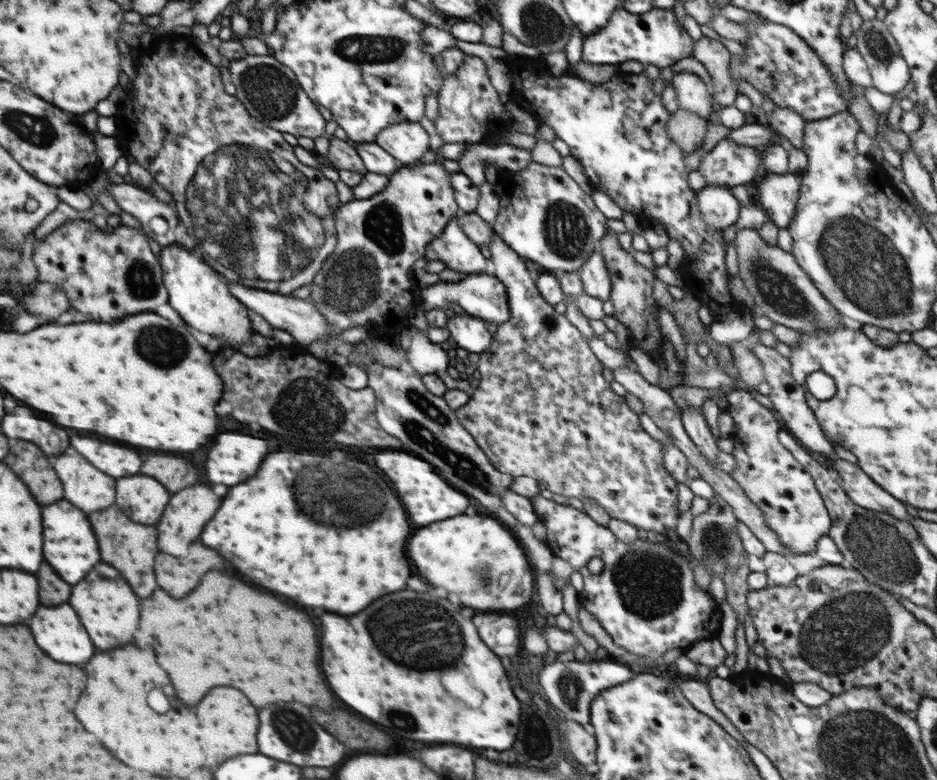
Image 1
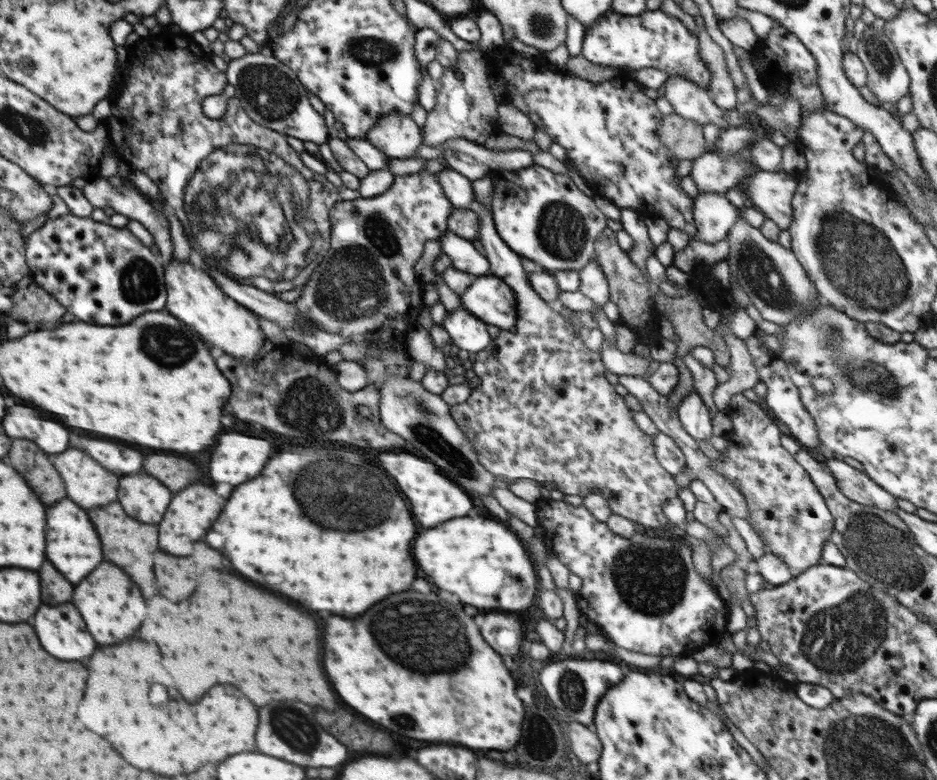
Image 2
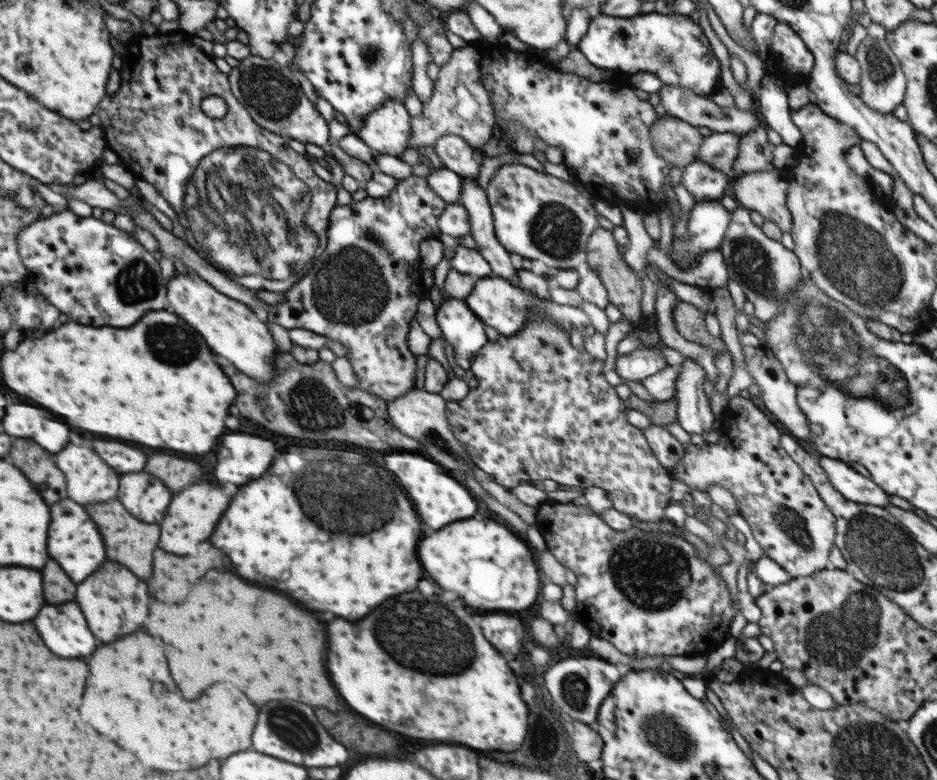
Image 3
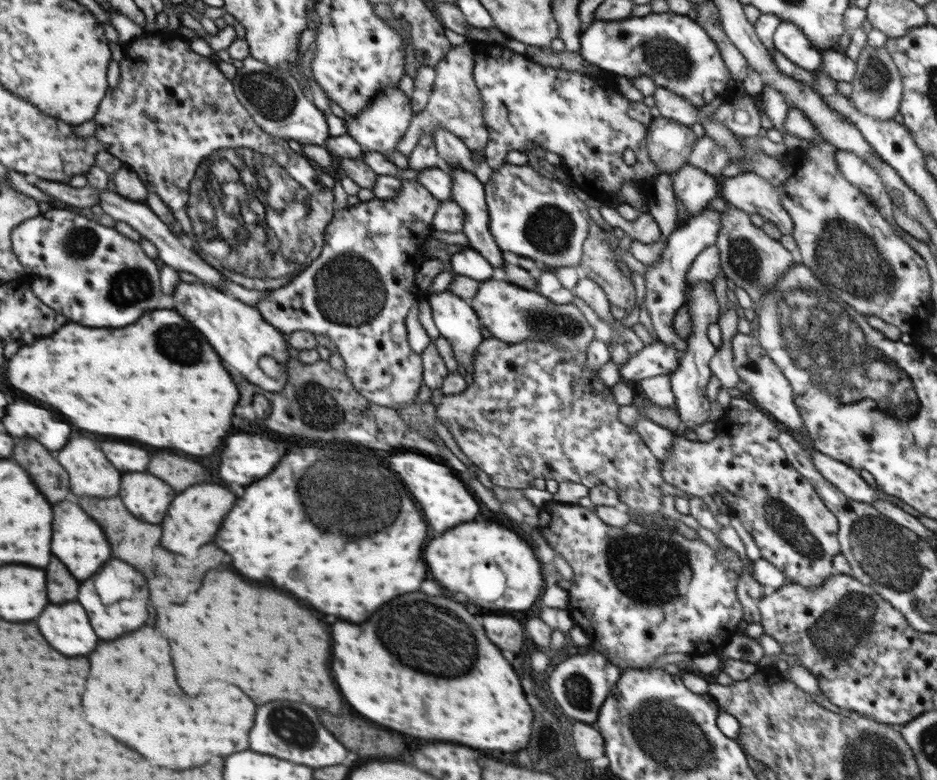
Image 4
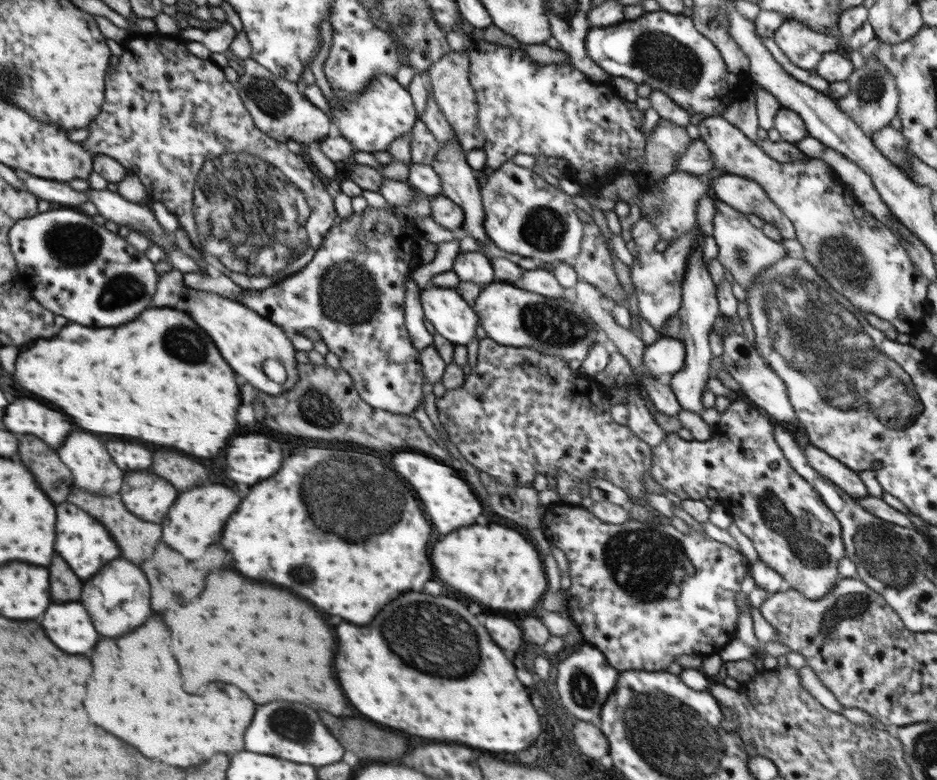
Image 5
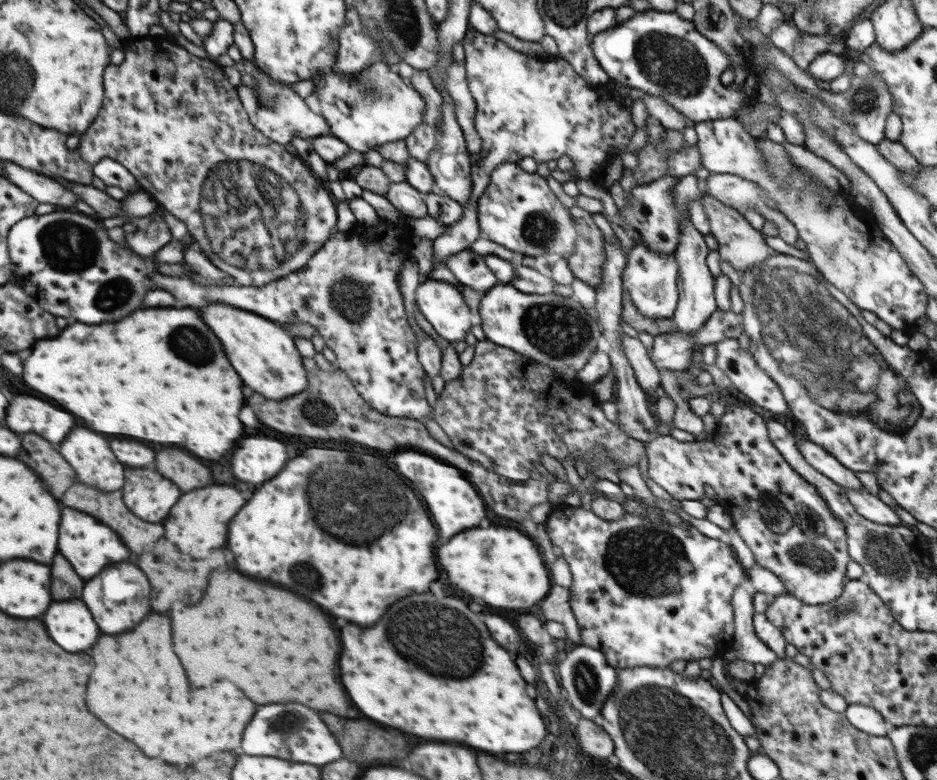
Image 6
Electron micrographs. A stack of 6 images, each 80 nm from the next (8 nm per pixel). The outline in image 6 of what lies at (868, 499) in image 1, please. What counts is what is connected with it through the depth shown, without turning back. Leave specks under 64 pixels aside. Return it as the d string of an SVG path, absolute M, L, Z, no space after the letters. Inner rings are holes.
M805 438L797 440L798 450L819 473L831 478L844 489L860 490L864 488L853 470L846 468L838 459L815 442Z

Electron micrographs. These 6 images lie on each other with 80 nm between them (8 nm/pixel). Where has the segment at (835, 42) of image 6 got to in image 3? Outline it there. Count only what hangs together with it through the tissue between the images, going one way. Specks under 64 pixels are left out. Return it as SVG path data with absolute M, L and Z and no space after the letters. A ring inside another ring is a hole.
M777 23L772 38L771 49L779 60L788 64L788 74L810 74L815 65L814 55L798 33L786 23Z

